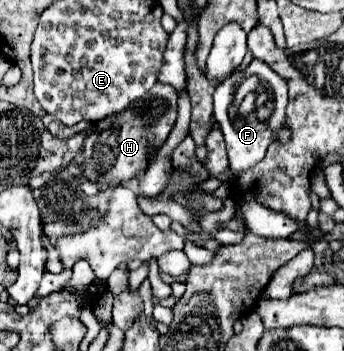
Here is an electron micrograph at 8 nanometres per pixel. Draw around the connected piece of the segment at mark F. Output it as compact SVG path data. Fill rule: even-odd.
M253 60L245 72L245 76L231 76L229 80L225 80L219 88L215 88L215 120L225 136L225 144L227 144L227 156L231 162L231 170L233 172L245 172L251 166L255 166L257 162L261 162L265 158L265 152L269 148L271 142L279 140L281 136L289 136L289 130L283 126L285 124L285 108L287 108L287 84L281 76L277 76L265 62L261 60ZM249 76L255 76L259 86L257 86L257 98L255 98L255 108L249 114L241 114L239 112L239 104L235 102L235 94L237 88L241 86L241 82Z

